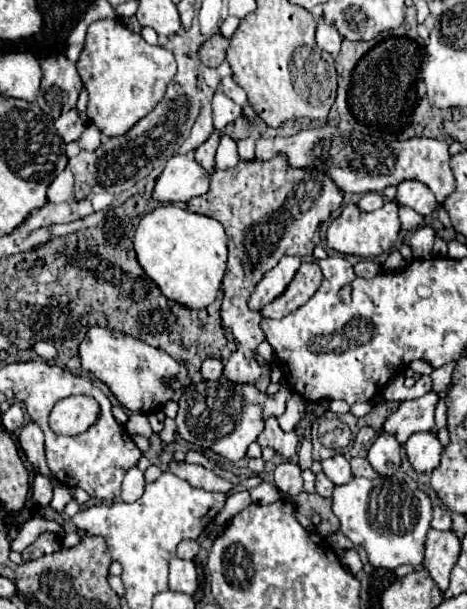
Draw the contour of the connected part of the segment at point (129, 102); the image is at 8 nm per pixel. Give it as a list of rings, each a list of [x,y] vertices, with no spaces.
[[[105,19],[105,21],[95,21],[89,25],[85,45],[77,61],[77,71],[89,93],[89,107],[87,107],[89,121],[95,123],[103,135],[117,137],[117,135],[127,133],[137,121],[141,121],[147,113],[151,113],[153,107],[163,99],[169,81],[177,73],[177,63],[171,51],[159,45],[149,45],[139,33],[129,31],[117,19]]]

